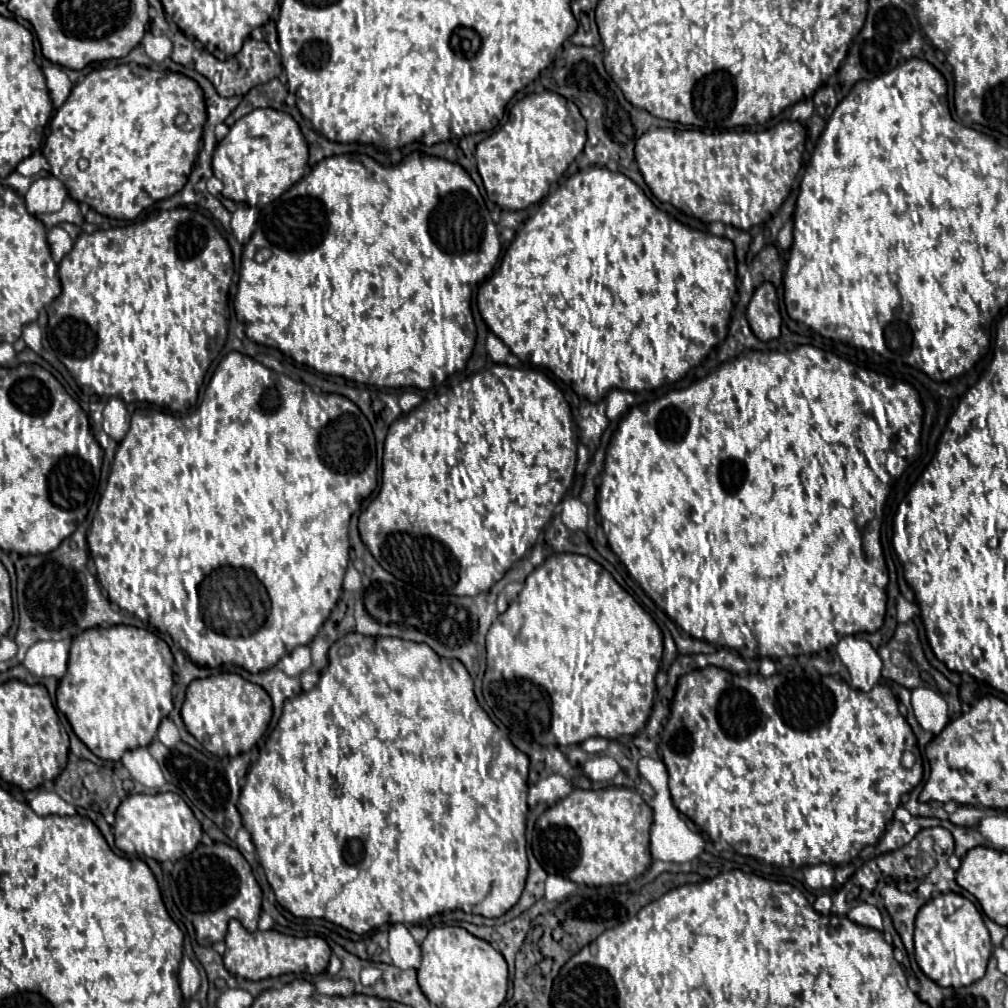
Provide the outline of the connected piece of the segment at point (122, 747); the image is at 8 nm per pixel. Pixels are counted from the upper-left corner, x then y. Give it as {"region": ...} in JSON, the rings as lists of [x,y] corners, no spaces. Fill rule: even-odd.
{"region":[[[113,625],[113,627],[93,627],[81,631],[69,649],[67,675],[59,681],[57,707],[65,713],[75,735],[101,759],[119,761],[127,749],[145,747],[153,741],[159,721],[173,709],[171,689],[173,689],[173,655],[163,639],[147,629]]]}

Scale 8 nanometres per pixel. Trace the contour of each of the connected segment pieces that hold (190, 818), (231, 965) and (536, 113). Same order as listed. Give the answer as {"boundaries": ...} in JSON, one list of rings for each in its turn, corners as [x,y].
{"boundaries":[[[[135,793],[127,795],[119,809],[115,811],[115,823],[113,823],[113,835],[115,835],[115,845],[131,855],[145,855],[153,857],[157,861],[177,861],[179,857],[191,853],[195,845],[201,841],[201,823],[195,819],[193,811],[189,805],[177,795],[177,793],[155,793],[155,795],[145,795],[145,793]]],[[[229,921],[229,931],[225,937],[223,963],[231,975],[239,975],[251,981],[261,981],[267,977],[279,977],[285,973],[323,973],[327,969],[331,949],[321,937],[293,937],[279,931],[255,931],[249,933],[239,921]]],[[[555,91],[531,93],[517,101],[507,117],[507,123],[477,143],[477,169],[487,189],[487,197],[499,207],[517,211],[525,209],[543,197],[569,163],[583,151],[587,141],[585,119],[577,105]]]]}

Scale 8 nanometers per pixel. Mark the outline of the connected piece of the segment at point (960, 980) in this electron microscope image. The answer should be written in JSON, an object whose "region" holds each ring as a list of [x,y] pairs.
{"region":[[[939,893],[915,917],[915,961],[921,971],[943,987],[971,985],[985,975],[993,945],[979,909],[963,895]]]}

